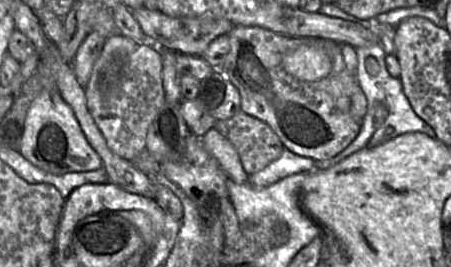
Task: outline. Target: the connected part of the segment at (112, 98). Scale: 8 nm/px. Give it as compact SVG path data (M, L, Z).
M115 34L107 38L85 87L87 107L116 155L132 162L146 148L149 127L165 102L161 51Z

